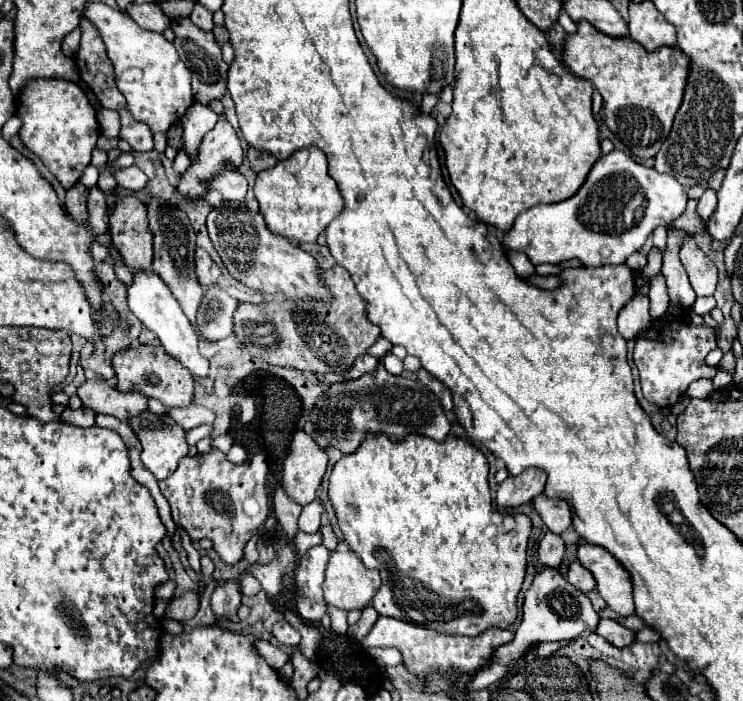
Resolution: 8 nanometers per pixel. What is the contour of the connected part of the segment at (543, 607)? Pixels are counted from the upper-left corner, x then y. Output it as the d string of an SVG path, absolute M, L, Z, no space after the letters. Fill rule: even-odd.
M544 568L536 578L530 590L524 598L524 618L516 630L516 636L512 642L504 644L498 652L494 652L494 662L508 666L516 662L524 650L534 642L562 642L572 640L578 636L584 636L588 632L594 632L598 628L600 616L594 610L590 598L578 588L574 588L556 568Z

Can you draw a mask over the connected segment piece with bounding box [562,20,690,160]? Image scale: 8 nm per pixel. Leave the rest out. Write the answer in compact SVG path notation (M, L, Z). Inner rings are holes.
M582 20L582 22L578 22L578 32L566 36L562 62L570 68L572 74L590 80L600 90L600 94L604 98L602 120L622 140L622 144L628 146L630 152L642 160L654 158L656 156L656 142L660 144L666 140L666 136L670 134L670 128L672 128L672 120L682 104L686 80L690 74L688 56L682 54L680 48L676 48L676 46L662 46L654 52L648 52L630 36L614 38L614 36L600 32L590 22Z

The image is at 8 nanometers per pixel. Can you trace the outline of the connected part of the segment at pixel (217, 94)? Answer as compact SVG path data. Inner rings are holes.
M180 18L176 20L180 24L172 24L172 30L176 32L176 40L174 46L178 50L178 54L182 56L182 60L186 62L186 66L192 72L192 92L194 92L194 100L208 104L210 100L218 100L222 98L222 94L226 92L226 74L228 74L228 66L222 60L222 52L214 42L212 32L202 32L198 28L194 28L194 24L190 22L190 18Z

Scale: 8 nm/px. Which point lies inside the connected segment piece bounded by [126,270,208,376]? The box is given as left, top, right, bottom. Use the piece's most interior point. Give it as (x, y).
(149, 297)

